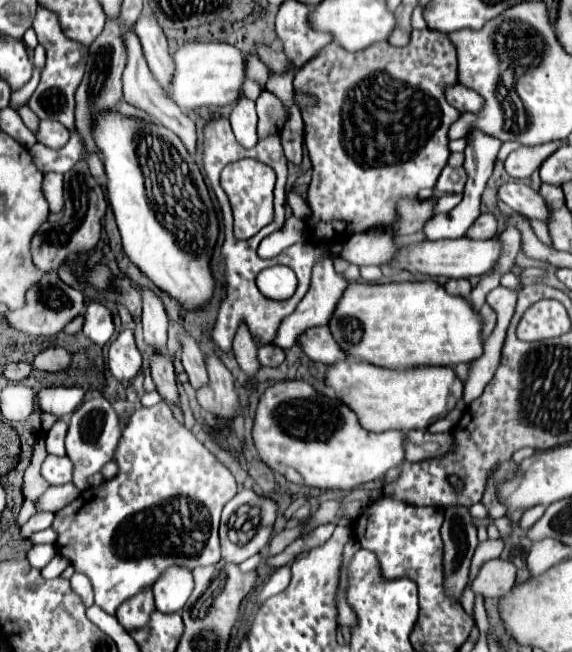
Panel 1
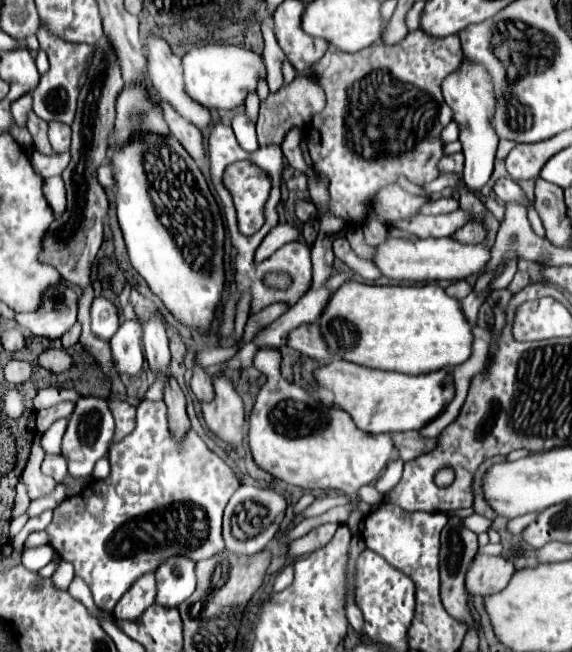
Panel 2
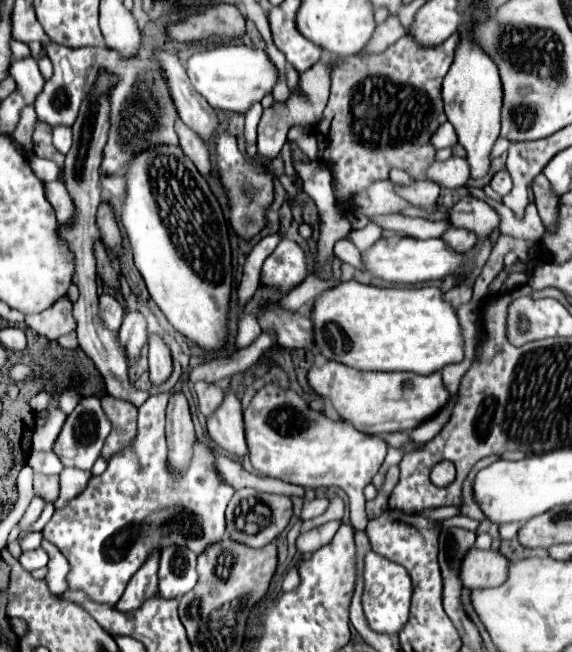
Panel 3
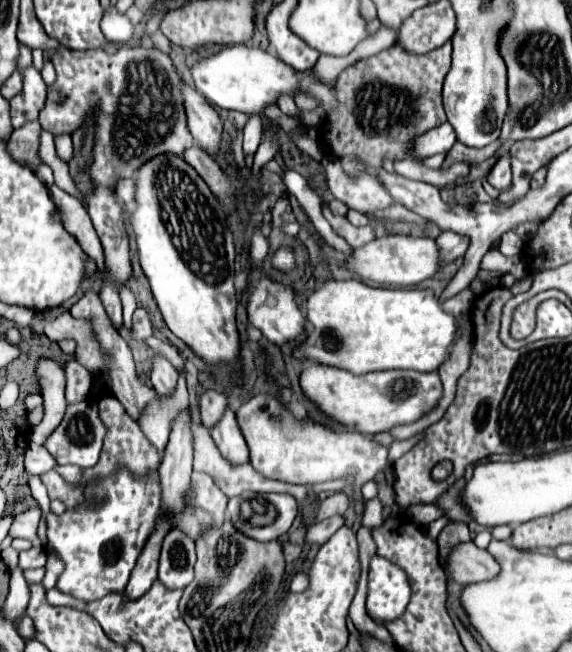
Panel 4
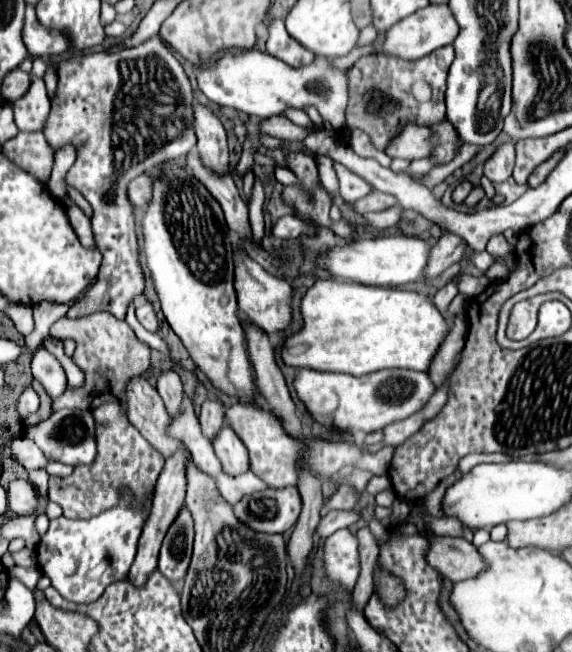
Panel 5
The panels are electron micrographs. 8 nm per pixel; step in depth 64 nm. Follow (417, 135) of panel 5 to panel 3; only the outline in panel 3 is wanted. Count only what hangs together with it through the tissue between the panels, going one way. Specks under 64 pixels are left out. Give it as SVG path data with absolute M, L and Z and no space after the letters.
M450 122L442 124L442 128L438 128L438 132L432 136L432 144L434 148L448 148L448 146L454 146L456 144L456 130Z

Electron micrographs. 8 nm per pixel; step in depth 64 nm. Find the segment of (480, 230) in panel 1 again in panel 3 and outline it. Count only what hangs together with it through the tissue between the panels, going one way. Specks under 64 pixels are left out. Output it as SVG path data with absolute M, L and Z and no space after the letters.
M450 228L442 240L446 240L452 248L456 248L458 252L468 252L474 248L474 244L478 242L478 236L474 232L468 232L466 228Z

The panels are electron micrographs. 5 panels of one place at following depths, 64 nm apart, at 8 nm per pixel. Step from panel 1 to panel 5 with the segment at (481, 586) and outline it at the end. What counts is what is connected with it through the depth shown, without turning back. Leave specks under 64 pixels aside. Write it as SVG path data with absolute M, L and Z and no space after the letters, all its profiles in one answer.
M432 536L428 562L448 580L460 582L470 576L480 576L488 562L480 556L478 548L464 538L436 538Z

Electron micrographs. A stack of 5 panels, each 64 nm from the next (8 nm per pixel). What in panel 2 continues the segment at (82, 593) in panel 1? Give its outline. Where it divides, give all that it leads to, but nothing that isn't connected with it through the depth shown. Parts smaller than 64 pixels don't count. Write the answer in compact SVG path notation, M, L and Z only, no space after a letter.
M72 580L72 584L70 584L70 588L68 588L68 592L76 598L76 600L80 600L90 612L94 612L94 610L98 610L96 606L94 606L94 600L92 600L92 594L90 594L90 590L88 590L88 584L84 584L84 580Z

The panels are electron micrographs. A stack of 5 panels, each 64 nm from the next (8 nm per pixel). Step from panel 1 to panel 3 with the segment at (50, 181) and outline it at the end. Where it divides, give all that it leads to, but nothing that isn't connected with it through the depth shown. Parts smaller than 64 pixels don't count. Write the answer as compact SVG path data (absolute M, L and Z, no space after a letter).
M54 180L52 184L46 184L46 198L54 208L58 222L66 224L70 220L70 216L74 214L74 204L72 204L64 184L60 180Z

